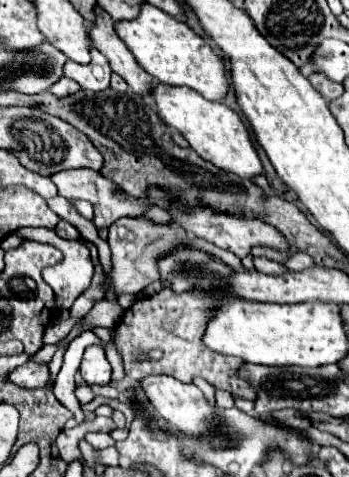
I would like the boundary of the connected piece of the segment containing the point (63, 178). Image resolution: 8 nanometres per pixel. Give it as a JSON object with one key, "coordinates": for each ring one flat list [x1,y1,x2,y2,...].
{"coordinates":[[69,169,69,171,55,173,51,179,57,185,57,191,60,196,68,200,86,200,93,205,93,209,95,209,93,223,95,223,97,229,109,227,111,223,115,223,115,219,121,219,121,217,141,217,147,211,147,207,143,207,143,203,139,203,139,199,135,199,135,197,127,197,127,199,117,197,117,191,121,187,115,185,115,183,111,183,99,171,91,171,91,169]]}

